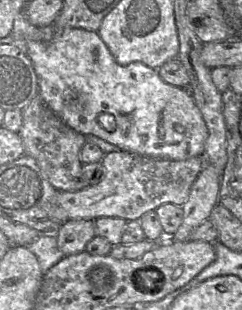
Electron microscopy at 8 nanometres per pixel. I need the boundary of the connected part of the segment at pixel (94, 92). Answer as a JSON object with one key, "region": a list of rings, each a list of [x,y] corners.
{"region":[[[81,28],[55,29],[51,41],[28,41],[24,51],[37,76],[38,94],[75,131],[83,135],[95,135],[124,151],[152,158],[186,160],[203,157],[208,128],[189,90],[166,83],[157,69],[141,62],[118,64],[98,32]]]}

